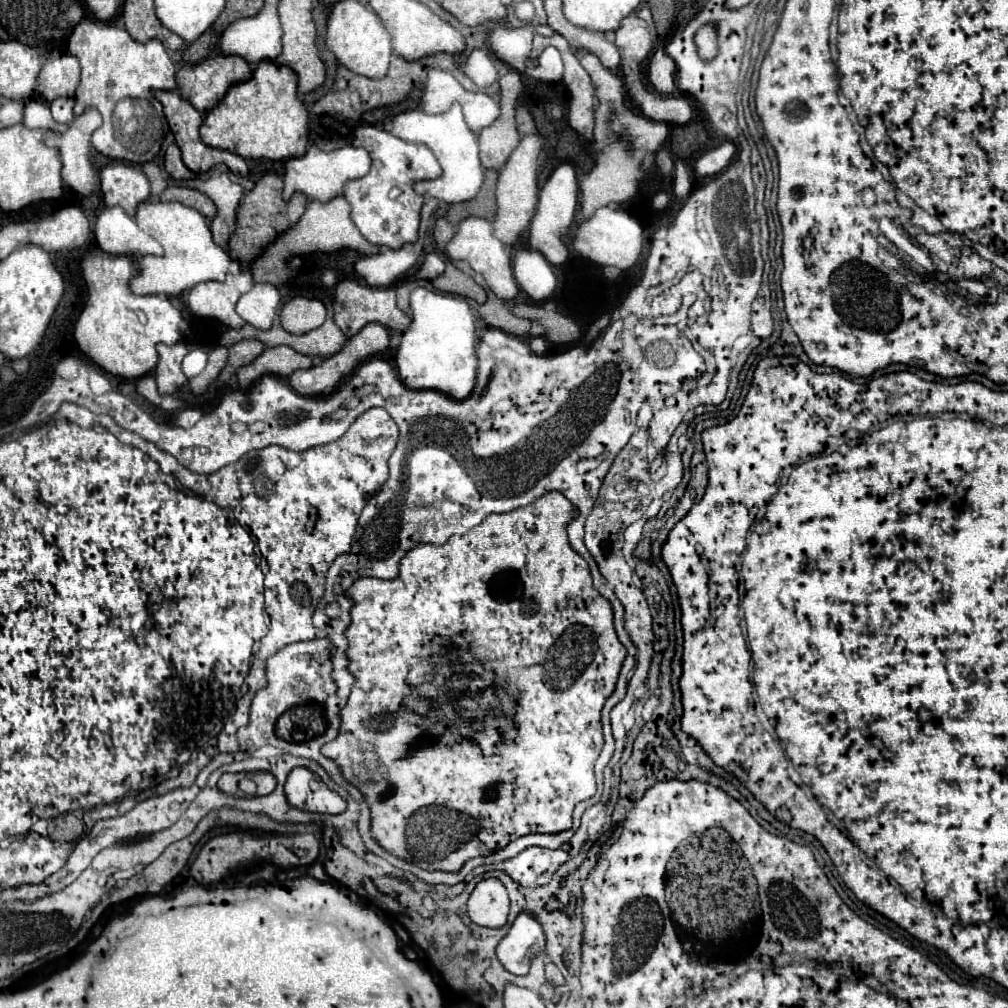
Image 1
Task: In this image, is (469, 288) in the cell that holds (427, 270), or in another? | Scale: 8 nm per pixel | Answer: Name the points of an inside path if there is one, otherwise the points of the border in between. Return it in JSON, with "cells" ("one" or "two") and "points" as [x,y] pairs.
{"cells":"two","points":[[431,280],[434,280],[436,277],[439,277],[442,273],[444,273],[447,261]]}

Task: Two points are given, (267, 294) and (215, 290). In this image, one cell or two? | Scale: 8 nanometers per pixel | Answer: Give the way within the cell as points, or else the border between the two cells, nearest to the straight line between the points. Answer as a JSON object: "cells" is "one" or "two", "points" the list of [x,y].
{"cells":"two","points":[[246,324],[246,321],[236,313],[235,306],[238,299],[244,293],[247,293],[254,286],[255,282]]}

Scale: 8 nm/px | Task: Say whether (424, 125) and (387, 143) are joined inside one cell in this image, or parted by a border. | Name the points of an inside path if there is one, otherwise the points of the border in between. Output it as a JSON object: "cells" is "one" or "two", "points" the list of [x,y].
{"cells":"two","points":[[389,129],[402,141],[427,145],[436,156],[438,163],[440,163],[442,175],[437,179],[418,181],[415,185],[412,185],[415,191]]}

